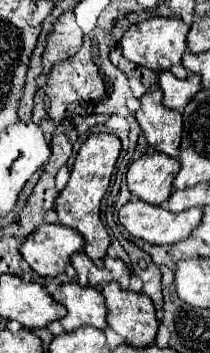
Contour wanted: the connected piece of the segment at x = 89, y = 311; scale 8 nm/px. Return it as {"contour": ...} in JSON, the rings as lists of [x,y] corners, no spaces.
{"contour":[[[63,284],[53,298],[67,308],[67,316],[61,320],[67,332],[75,332],[81,326],[95,326],[99,330],[107,328],[105,298],[99,290],[83,288],[79,284]]]}

